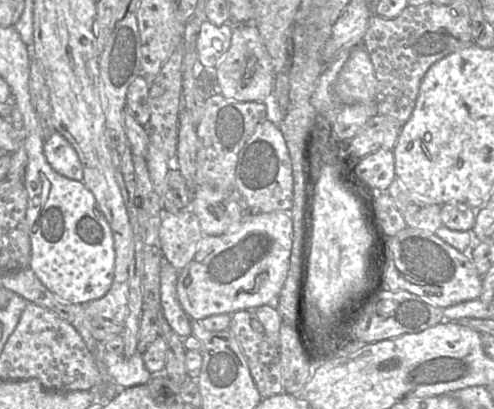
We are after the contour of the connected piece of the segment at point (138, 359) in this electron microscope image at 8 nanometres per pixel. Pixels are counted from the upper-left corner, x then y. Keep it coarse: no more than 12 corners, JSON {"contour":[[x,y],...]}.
{"contour":[[97,348],[119,388],[148,383],[152,374],[146,369],[143,354],[130,358]]}

